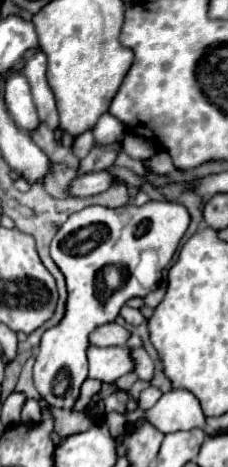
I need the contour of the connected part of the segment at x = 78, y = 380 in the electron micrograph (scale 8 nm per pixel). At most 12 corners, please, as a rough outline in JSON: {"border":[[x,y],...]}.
{"border":[[183,205],[85,207],[53,237],[67,281],[43,333],[35,387],[71,409],[93,329],[145,297],[189,225]]}

